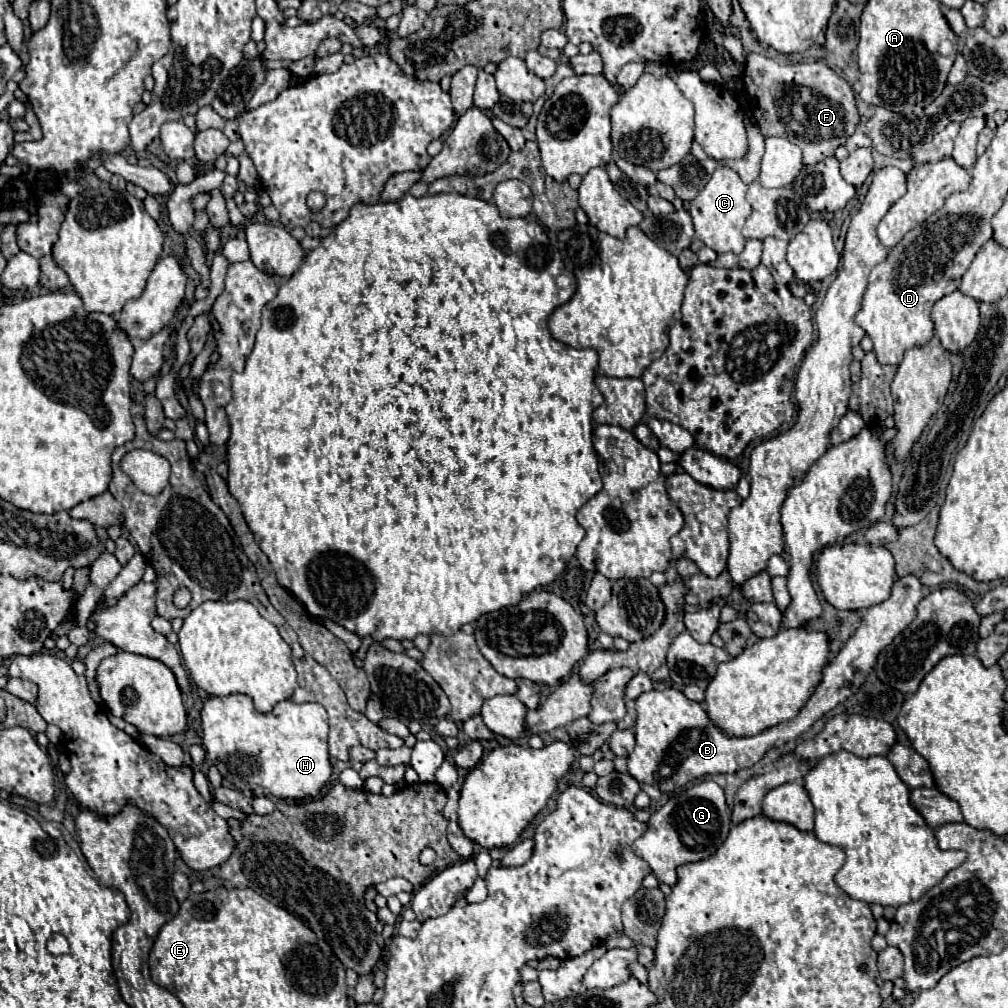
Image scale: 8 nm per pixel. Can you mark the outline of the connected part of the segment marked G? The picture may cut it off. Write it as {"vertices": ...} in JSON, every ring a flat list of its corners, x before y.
{"vertices":[[705,780,673,794,665,806,655,810,647,822,647,830,631,844,631,848,639,858,645,858,661,884,673,886,677,882,677,866,709,858,725,842,729,828,731,810,725,804,723,790,719,784]]}

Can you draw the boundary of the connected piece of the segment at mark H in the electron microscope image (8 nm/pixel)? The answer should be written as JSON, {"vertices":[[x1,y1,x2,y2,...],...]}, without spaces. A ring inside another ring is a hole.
{"vertices":[[245,694,211,696,201,710,203,748,207,758,217,766,223,780,233,782,235,774,251,786,263,786,277,798,307,798,317,796,331,776,331,762,327,752,327,712,321,704,295,704,291,700,279,702,269,714,257,714,253,700]]}

